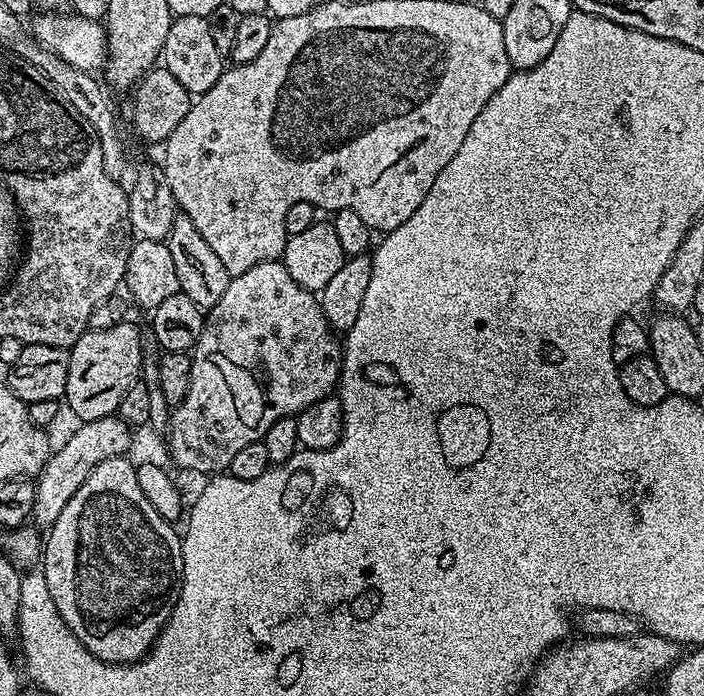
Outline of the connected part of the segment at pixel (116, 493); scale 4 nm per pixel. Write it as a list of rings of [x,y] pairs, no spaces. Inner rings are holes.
[[[123,455],[106,458],[106,462],[98,462],[98,466],[90,470],[90,478],[86,478],[86,482],[82,482],[82,486],[74,490],[74,498],[70,498],[70,502],[62,506],[62,514],[58,514],[58,522],[54,522],[51,528],[47,529],[46,539],[42,544],[42,571],[50,598],[54,598],[54,606],[58,606],[58,614],[62,614],[66,626],[70,626],[70,630],[80,639],[82,646],[86,646],[90,654],[102,658],[107,664],[135,664],[152,649],[152,643],[160,637],[174,610],[180,593],[180,579],[184,573],[184,555],[180,549],[181,537],[172,529],[175,527],[164,520],[162,514],[157,514],[154,506],[150,506],[149,500],[143,496],[142,489],[138,487],[136,464],[128,459],[127,455]]]

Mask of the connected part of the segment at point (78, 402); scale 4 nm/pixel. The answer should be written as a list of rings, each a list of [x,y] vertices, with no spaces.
[[[131,322],[118,326],[110,326],[110,330],[89,330],[78,338],[76,345],[68,353],[70,358],[70,374],[66,374],[66,390],[63,399],[71,409],[83,420],[97,420],[113,415],[122,402],[122,394],[130,390],[130,386],[137,383],[141,375],[142,346],[140,345],[141,329],[136,329]]]

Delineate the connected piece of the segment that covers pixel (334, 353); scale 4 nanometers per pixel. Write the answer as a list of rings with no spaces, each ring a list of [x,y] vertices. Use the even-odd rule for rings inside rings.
[[[280,260],[262,262],[258,266],[250,266],[246,274],[238,274],[229,279],[226,286],[226,294],[218,298],[218,302],[207,309],[204,317],[204,329],[198,338],[195,348],[190,353],[192,357],[192,369],[190,370],[190,390],[186,390],[186,398],[182,398],[180,404],[175,405],[171,413],[171,424],[166,431],[168,448],[172,451],[172,460],[180,468],[188,472],[208,472],[207,474],[223,473],[234,462],[234,454],[242,450],[242,446],[250,446],[250,442],[258,442],[264,439],[266,430],[278,422],[278,418],[296,416],[306,406],[314,406],[314,402],[322,402],[322,398],[333,395],[340,383],[340,361],[342,359],[342,340],[330,327],[328,319],[320,305],[317,293],[307,292],[294,278],[290,278],[290,270]]]

